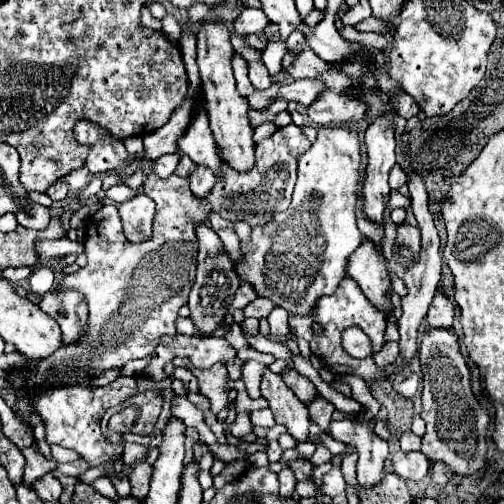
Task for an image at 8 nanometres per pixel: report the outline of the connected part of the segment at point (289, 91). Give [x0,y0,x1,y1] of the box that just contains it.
[284,80,324,106]

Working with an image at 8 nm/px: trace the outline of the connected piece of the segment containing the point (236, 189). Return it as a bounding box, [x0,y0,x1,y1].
[206,124,310,226]

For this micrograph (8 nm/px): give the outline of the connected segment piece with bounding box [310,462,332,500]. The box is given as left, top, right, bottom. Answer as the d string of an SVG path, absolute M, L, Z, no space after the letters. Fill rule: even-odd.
M322 464L322 466L316 466L316 468L312 468L312 472L310 472L310 480L316 484L316 488L318 488L318 500L322 500L326 494L322 494L320 492L320 486L322 486L322 476L326 474L326 472L330 472L330 468L332 468L332 464Z

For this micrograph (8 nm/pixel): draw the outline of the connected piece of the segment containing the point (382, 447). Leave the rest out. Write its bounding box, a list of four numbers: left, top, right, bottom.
[330,408,388,488]

